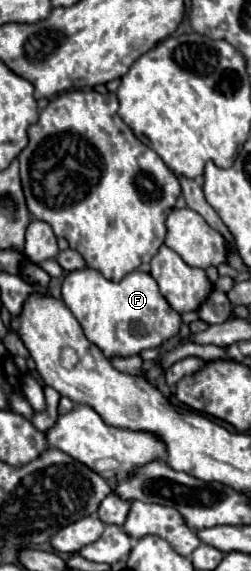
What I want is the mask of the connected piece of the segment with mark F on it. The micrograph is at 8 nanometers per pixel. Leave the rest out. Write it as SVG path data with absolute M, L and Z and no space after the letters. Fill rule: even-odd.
M83 268L83 270L69 272L65 276L65 280L63 280L63 302L67 304L67 308L73 312L73 316L81 324L81 328L83 328L85 336L89 338L89 342L99 346L101 352L107 358L133 356L133 354L139 354L145 348L157 348L161 342L173 338L179 332L179 326L181 326L181 314L175 312L167 304L167 300L161 296L159 286L151 278L151 274L139 272L139 270L129 272L119 282L107 280L99 270L93 270L93 268Z

